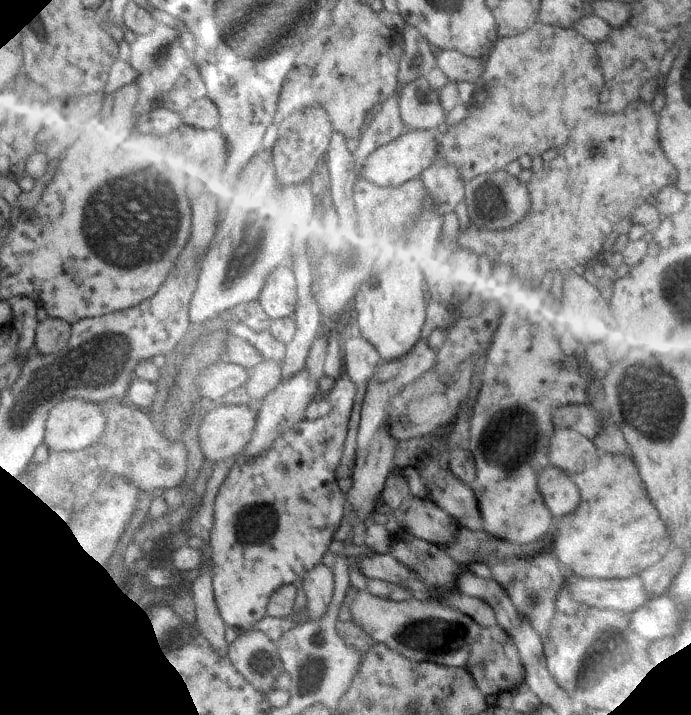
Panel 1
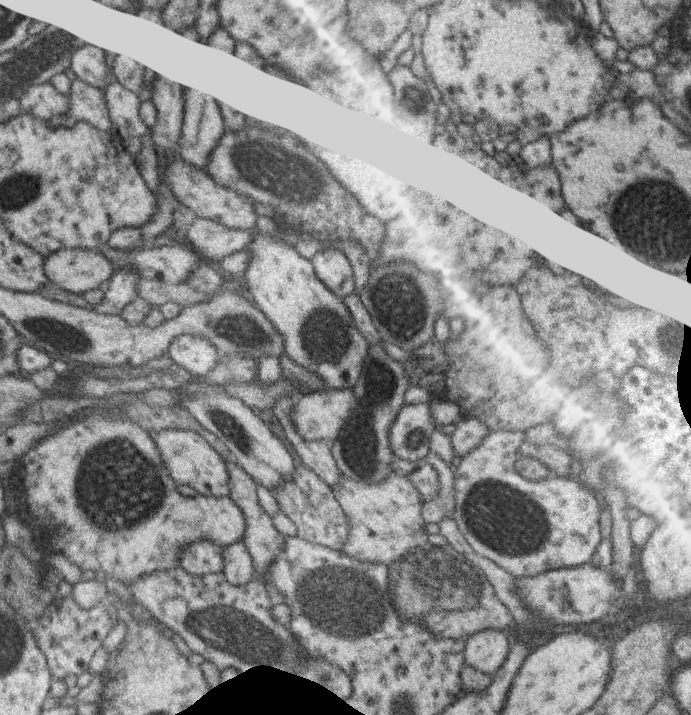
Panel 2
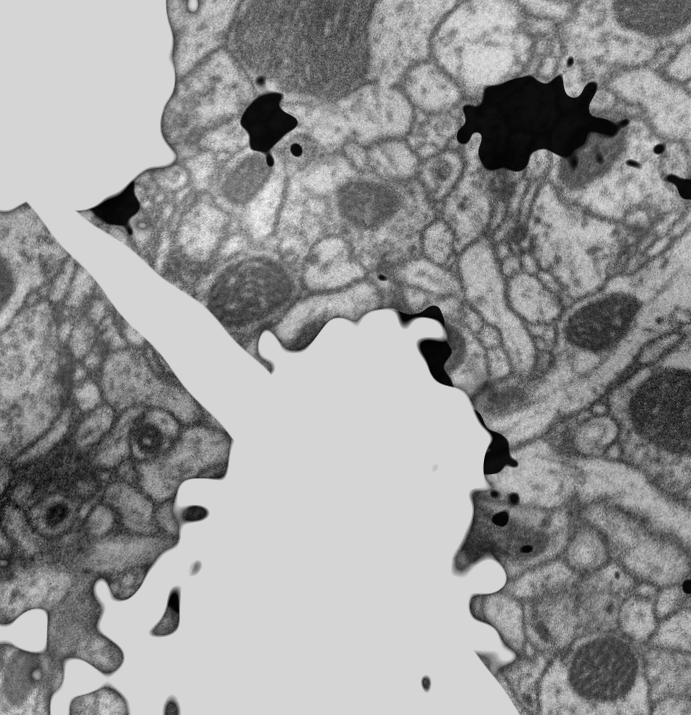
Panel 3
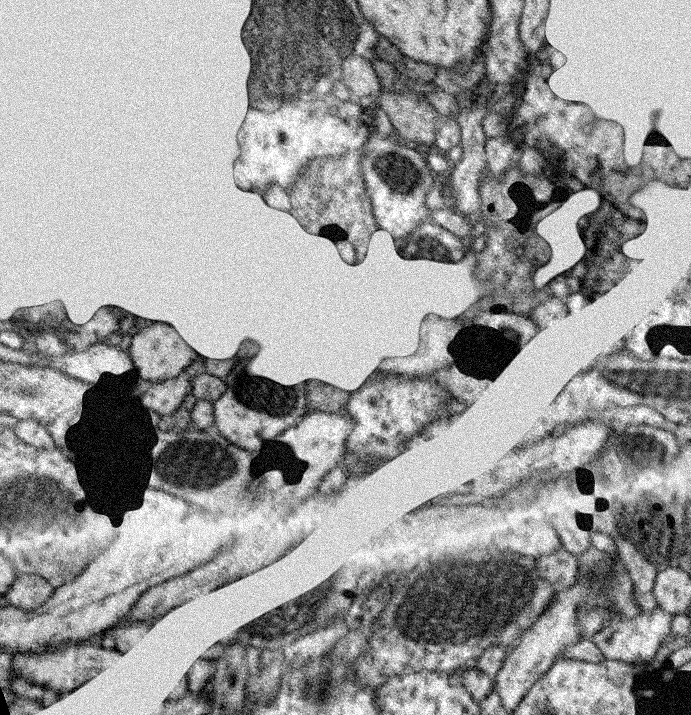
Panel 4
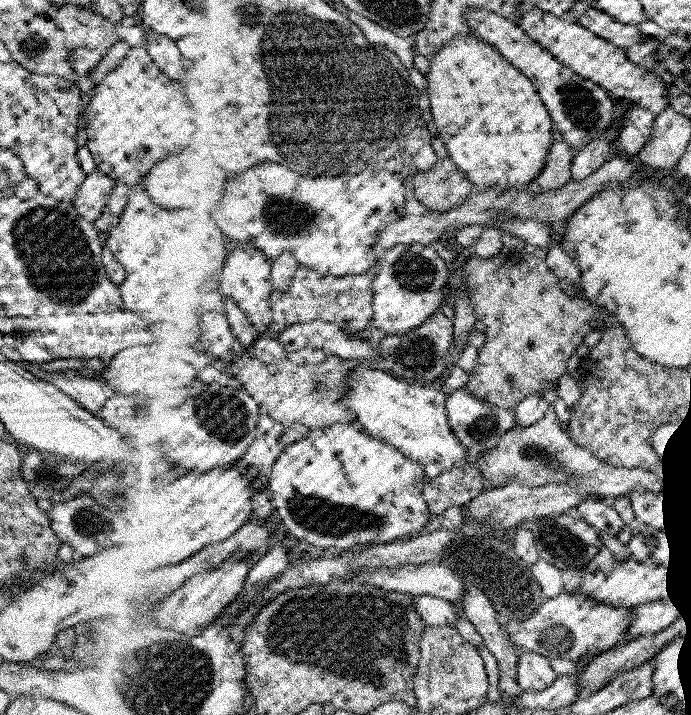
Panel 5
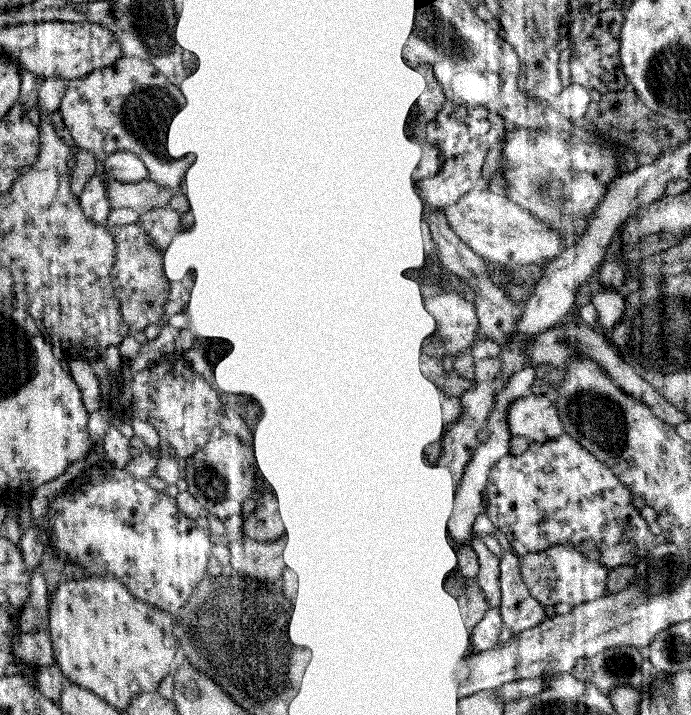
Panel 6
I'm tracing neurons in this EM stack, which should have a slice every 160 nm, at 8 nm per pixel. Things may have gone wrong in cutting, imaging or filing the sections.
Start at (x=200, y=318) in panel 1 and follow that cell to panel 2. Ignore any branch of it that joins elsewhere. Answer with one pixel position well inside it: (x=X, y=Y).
(x=257, y=450)

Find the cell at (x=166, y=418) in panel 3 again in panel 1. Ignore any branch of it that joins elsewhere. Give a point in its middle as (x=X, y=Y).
(x=419, y=109)

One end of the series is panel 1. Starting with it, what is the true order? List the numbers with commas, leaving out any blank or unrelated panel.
1, 2, 6, 3, 4, 5

